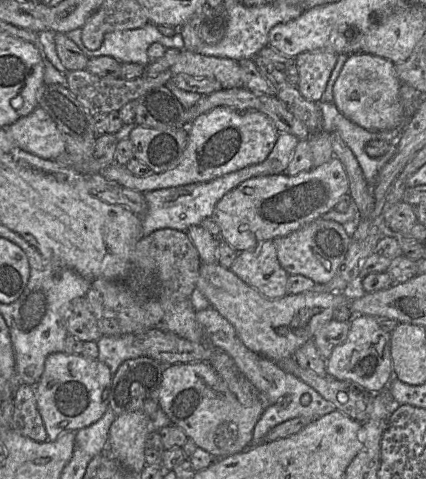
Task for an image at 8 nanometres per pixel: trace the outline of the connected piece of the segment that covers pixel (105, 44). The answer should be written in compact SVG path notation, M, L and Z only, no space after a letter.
M147 23L141 28L106 33L101 46L96 50L87 49L81 39L81 28L65 34L88 57L110 56L120 63L149 64L147 50L152 43L160 43L166 49L184 50L184 40L179 31L172 37L164 36L157 26Z

